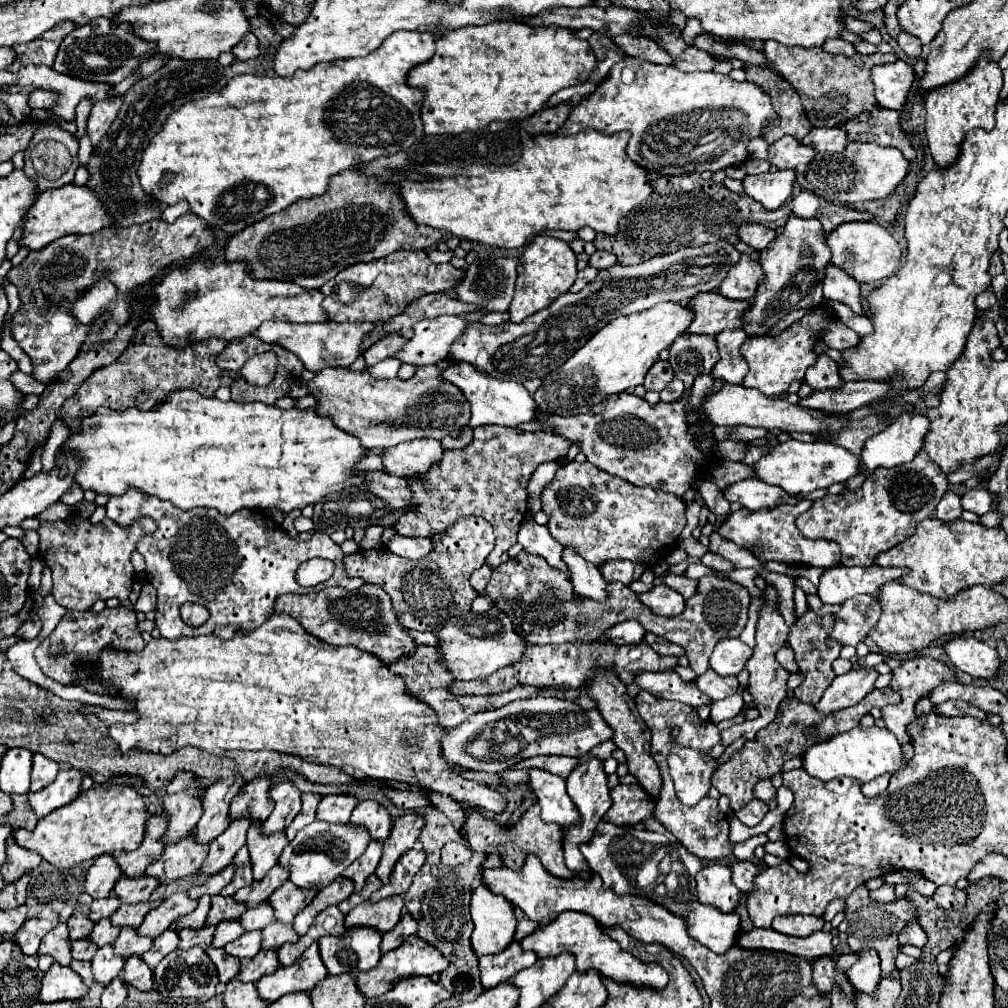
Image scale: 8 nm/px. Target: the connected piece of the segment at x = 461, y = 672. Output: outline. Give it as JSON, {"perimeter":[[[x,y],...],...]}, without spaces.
{"perimeter":[[[491,607],[485,613],[467,611],[461,615],[453,615],[443,623],[441,629],[433,633],[439,639],[437,647],[441,651],[441,663],[445,665],[445,669],[455,679],[467,679],[467,681],[489,677],[497,669],[519,661],[519,657],[523,655],[523,649],[527,647],[527,643],[523,643],[523,637],[519,637],[513,631],[511,619],[495,607]]]}

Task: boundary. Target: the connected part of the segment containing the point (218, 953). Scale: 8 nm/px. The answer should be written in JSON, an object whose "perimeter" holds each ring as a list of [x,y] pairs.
{"perimeter":[[[209,947],[207,955],[215,963],[221,983],[229,983],[237,975],[239,961],[235,961],[235,957],[227,957],[227,953],[223,953],[223,949],[215,949],[215,947]]]}

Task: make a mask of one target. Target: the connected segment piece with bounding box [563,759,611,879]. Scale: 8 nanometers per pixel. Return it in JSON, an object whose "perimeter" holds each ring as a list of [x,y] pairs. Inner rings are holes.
{"perimeter":[[[591,759],[591,761],[575,767],[575,769],[569,773],[569,777],[567,777],[567,795],[569,795],[571,801],[575,803],[575,807],[577,807],[577,811],[579,811],[579,815],[581,815],[581,821],[579,821],[579,827],[577,827],[577,825],[563,827],[565,865],[567,865],[567,869],[571,869],[579,879],[589,879],[589,877],[591,877],[591,869],[589,869],[587,861],[583,859],[579,847],[593,837],[597,823],[603,819],[603,815],[605,815],[607,809],[611,807],[611,797],[609,797],[609,787],[607,787],[607,775],[605,775],[605,771],[603,771],[603,761],[601,761],[601,759]]]}

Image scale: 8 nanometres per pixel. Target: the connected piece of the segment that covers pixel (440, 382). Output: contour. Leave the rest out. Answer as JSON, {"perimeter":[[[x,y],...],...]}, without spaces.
{"perimeter":[[[425,365],[419,367],[417,373],[411,379],[375,379],[369,375],[367,369],[363,371],[351,371],[345,367],[335,367],[335,369],[323,369],[319,371],[309,383],[309,395],[317,399],[315,411],[321,415],[327,415],[333,419],[333,423],[343,429],[349,435],[355,435],[365,449],[389,449],[393,445],[421,439],[421,437],[431,437],[431,439],[443,439],[451,431],[455,431],[455,409],[461,407],[461,415],[469,417],[465,399],[461,391],[445,381],[441,377],[441,369],[437,365]]]}

